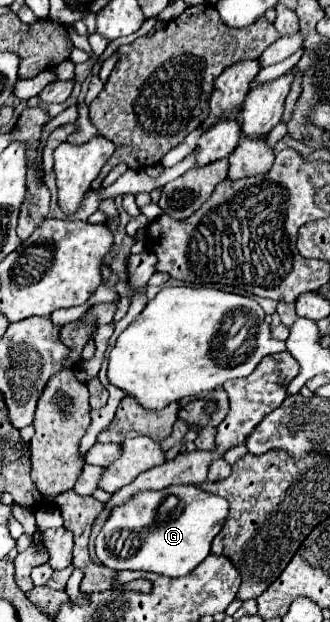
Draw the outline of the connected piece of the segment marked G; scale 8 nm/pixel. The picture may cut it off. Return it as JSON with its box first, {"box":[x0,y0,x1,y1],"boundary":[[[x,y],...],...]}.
{"box":[94,484,228,576],"boundary":[[[172,484],[162,490],[136,492],[126,504],[116,506],[106,518],[100,534],[94,540],[98,560],[112,570],[146,570],[164,576],[186,576],[190,574],[208,554],[212,540],[222,530],[228,518],[228,502],[222,496],[204,492],[196,484]]]}

